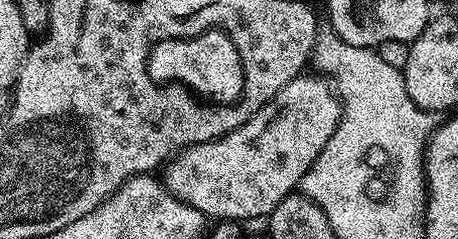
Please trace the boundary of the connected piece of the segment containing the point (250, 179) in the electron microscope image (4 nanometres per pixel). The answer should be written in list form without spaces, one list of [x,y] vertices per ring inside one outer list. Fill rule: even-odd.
[[[302,73],[283,85],[283,89],[279,89],[279,93],[271,97],[271,101],[263,105],[263,109],[259,109],[235,130],[205,143],[191,143],[177,151],[164,164],[163,186],[176,199],[199,209],[199,213],[213,221],[246,221],[245,219],[257,219],[260,215],[261,218],[267,217],[273,212],[275,205],[283,201],[283,197],[298,190],[301,179],[307,169],[311,169],[315,157],[319,157],[319,153],[323,151],[323,145],[327,145],[331,133],[335,133],[340,119],[341,105],[334,88],[324,78]]]

